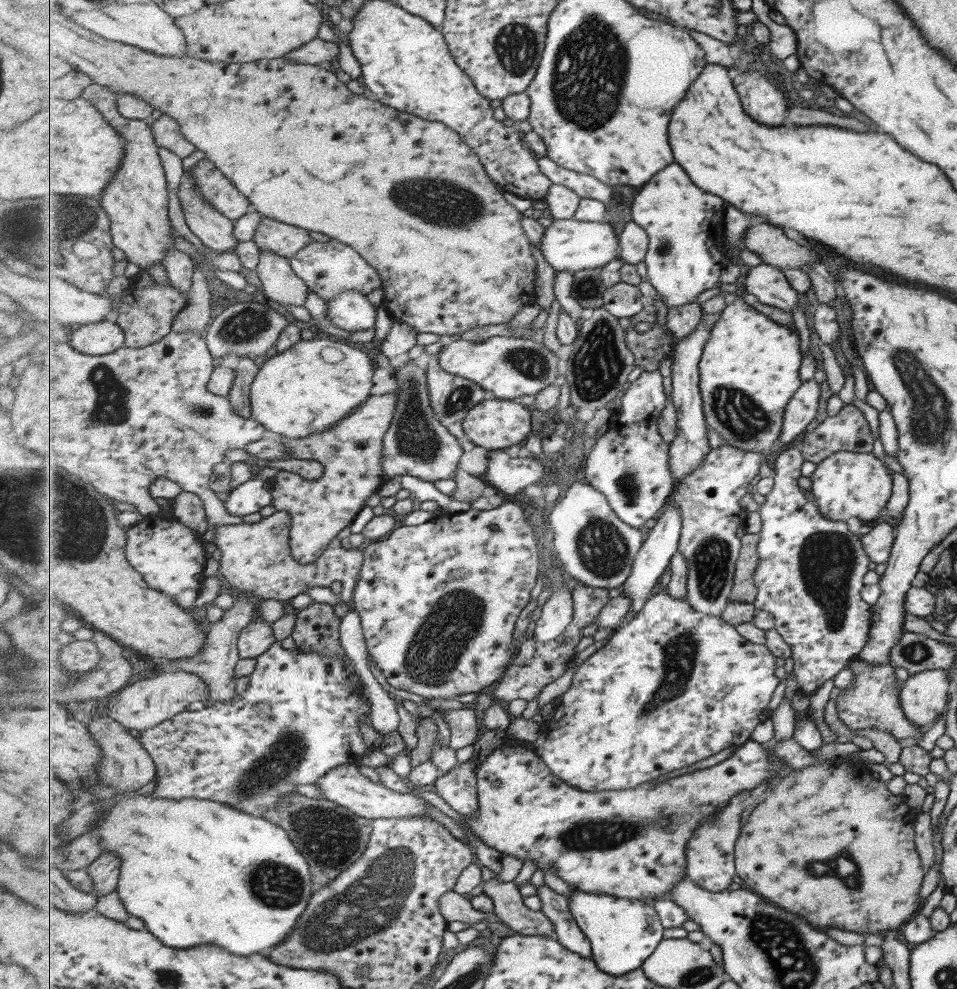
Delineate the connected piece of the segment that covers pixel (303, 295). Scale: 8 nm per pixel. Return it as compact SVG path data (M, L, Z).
M272 250L260 251L257 271L269 299L295 306L303 306L307 302L307 283L293 270L287 257Z

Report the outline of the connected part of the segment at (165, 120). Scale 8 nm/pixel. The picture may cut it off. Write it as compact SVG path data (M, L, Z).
M163 113L159 119L153 122L151 127L158 146L168 148L178 157L187 158L195 150L198 150L181 132L179 121L168 114Z

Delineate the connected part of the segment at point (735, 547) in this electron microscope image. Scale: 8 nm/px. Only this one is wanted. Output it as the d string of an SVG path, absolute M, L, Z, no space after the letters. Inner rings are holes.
M724 444L712 450L702 465L698 466L693 474L684 478L680 483L678 492L675 492L673 506L681 510L683 521L678 552L682 552L688 560L688 601L699 612L719 617L731 600L730 594L734 589L736 566L742 553L741 546L743 546L737 532L739 532L741 524L747 520L748 513L741 506L741 498L747 494L747 486L757 478L761 464L765 463L766 460L766 454L763 452L751 452Z

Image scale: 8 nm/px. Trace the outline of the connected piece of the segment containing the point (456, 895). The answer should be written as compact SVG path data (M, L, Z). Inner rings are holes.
M455 890L447 891L439 902L442 914L448 922L466 922L467 924L475 924L475 922L499 921L494 914L483 914L479 910L475 910L472 906L470 896L463 895Z

